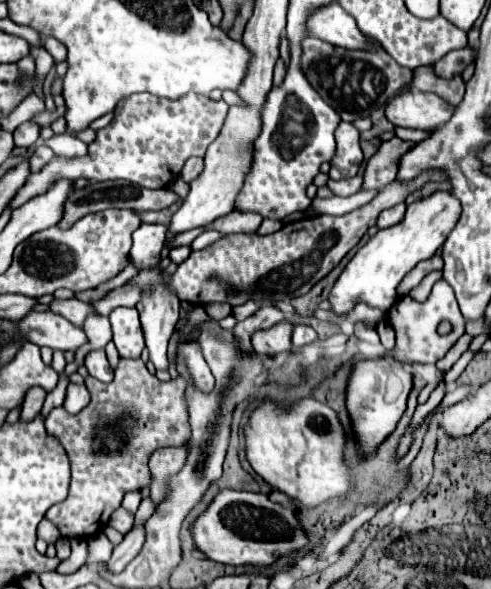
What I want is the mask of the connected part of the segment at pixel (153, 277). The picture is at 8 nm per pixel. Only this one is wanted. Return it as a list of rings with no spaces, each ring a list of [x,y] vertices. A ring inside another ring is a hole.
[[[140,224],[140,228],[132,234],[134,244],[130,250],[130,260],[134,262],[138,274],[132,276],[124,286],[136,286],[142,290],[142,298],[136,304],[136,310],[140,312],[140,322],[144,328],[146,336],[146,346],[150,350],[150,360],[154,362],[156,368],[166,370],[168,368],[168,358],[166,358],[166,348],[168,340],[174,332],[174,326],[180,318],[180,300],[176,300],[176,292],[168,286],[168,272],[160,268],[160,252],[164,248],[164,238],[166,238],[168,228],[164,224]]]

